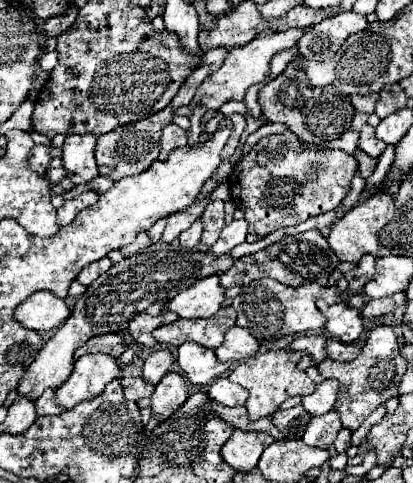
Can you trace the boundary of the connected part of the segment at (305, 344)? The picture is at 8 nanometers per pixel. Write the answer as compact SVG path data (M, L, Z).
M301 336L301 338L293 340L287 348L301 352L299 368L307 370L309 366L315 366L323 358L327 358L327 354L325 354L325 340L327 340L325 336Z

